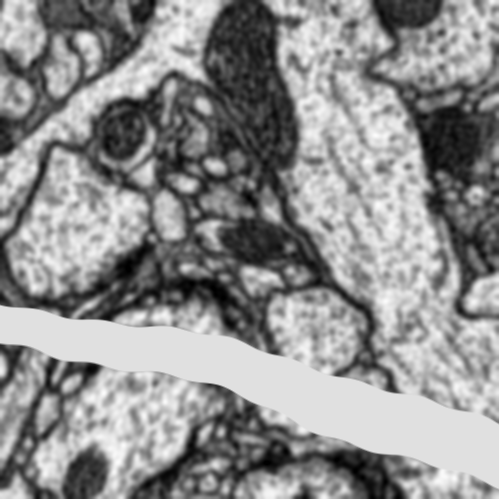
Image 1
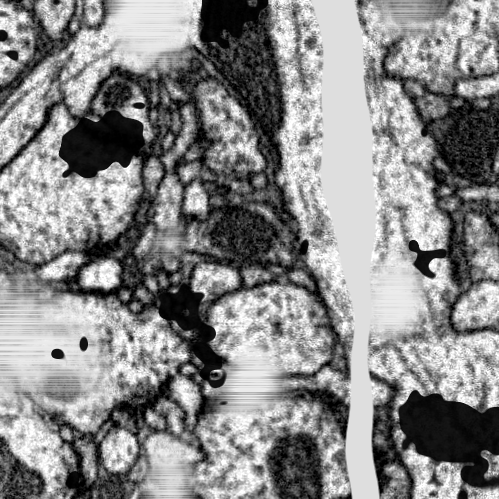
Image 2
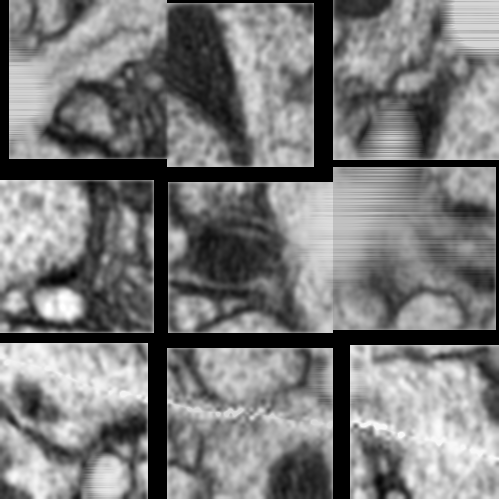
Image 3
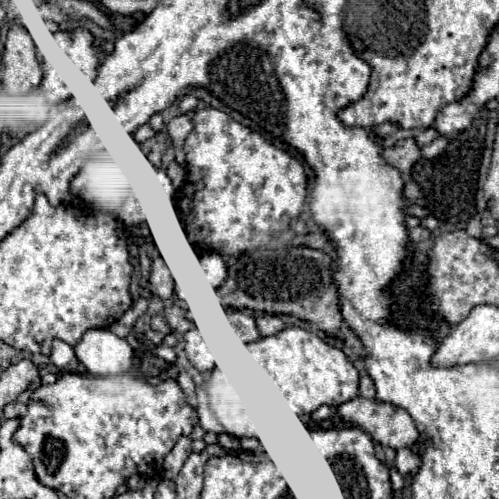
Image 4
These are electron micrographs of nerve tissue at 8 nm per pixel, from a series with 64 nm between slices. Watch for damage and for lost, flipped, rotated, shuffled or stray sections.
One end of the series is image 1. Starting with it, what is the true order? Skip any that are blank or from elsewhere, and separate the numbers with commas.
1, 2, 3, 4

